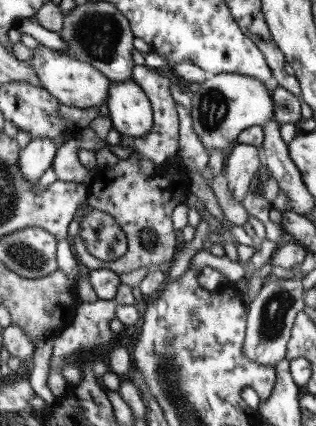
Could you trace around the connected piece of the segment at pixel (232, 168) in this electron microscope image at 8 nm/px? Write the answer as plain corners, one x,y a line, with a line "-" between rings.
238,143
231,149
228,158
226,158
223,173
227,189
229,194
239,202
250,191
248,188
250,180
258,175
259,168
263,168
258,150
258,147
251,144

